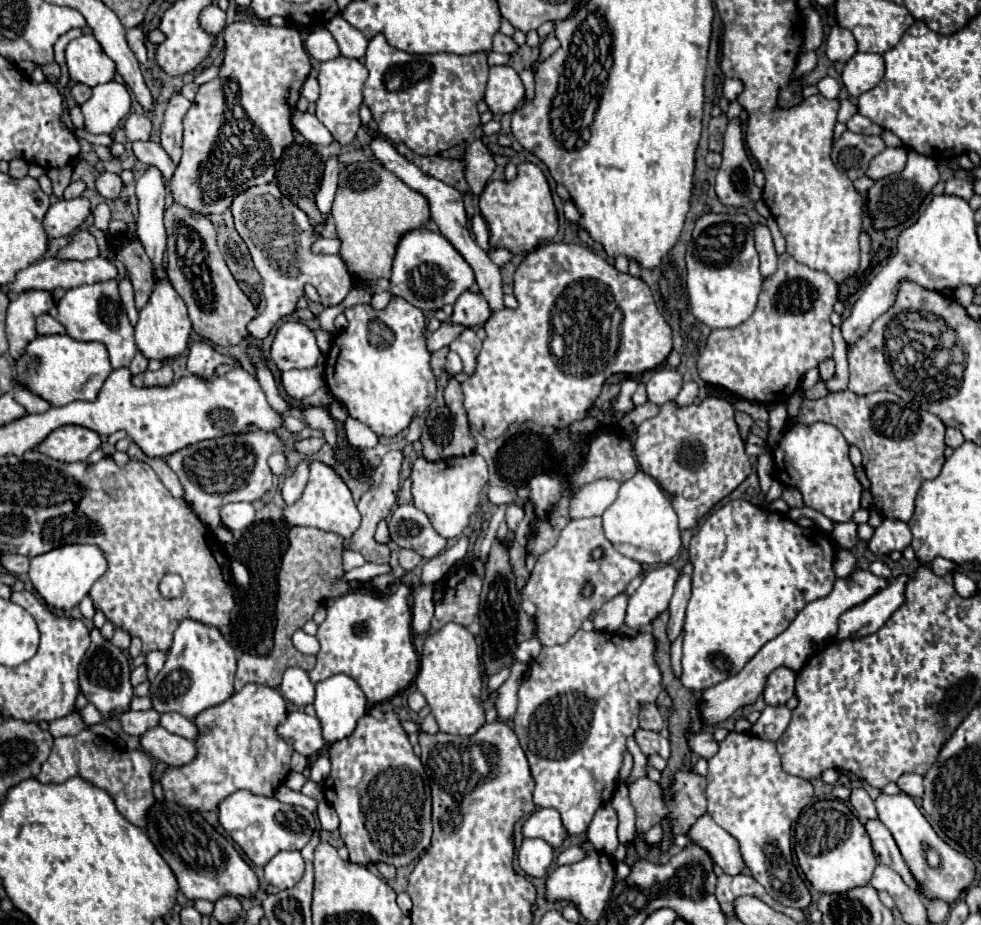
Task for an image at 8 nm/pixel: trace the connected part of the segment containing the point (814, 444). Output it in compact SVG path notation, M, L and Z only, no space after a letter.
M815 422L789 428L773 448L773 472L783 486L793 486L801 492L805 506L823 512L829 520L849 522L853 512L859 510L861 484L849 460L849 444L831 424Z

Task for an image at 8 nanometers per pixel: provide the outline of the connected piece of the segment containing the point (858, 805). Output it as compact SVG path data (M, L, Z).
M855 788L851 792L851 798L849 802L853 804L853 808L857 810L857 818L865 824L867 820L873 820L877 818L877 812L875 812L875 802L873 798L863 790L863 788Z

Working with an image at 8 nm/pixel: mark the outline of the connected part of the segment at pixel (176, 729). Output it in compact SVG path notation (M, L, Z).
M165 712L165 714L161 714L159 726L163 726L165 730L169 730L173 734L179 734L179 736L183 736L187 740L193 740L197 736L195 724L191 720L187 720L187 718L183 718L177 712Z

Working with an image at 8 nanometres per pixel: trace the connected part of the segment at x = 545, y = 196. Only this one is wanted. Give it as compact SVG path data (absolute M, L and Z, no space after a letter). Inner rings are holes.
M521 162L517 164L517 178L513 182L489 182L481 194L481 214L485 216L485 220L489 222L491 228L491 248L507 248L513 254L523 254L529 252L533 248L537 248L541 242L551 240L557 234L557 210L551 198L551 190L547 184L547 178L543 174L543 170L533 164L533 162Z

